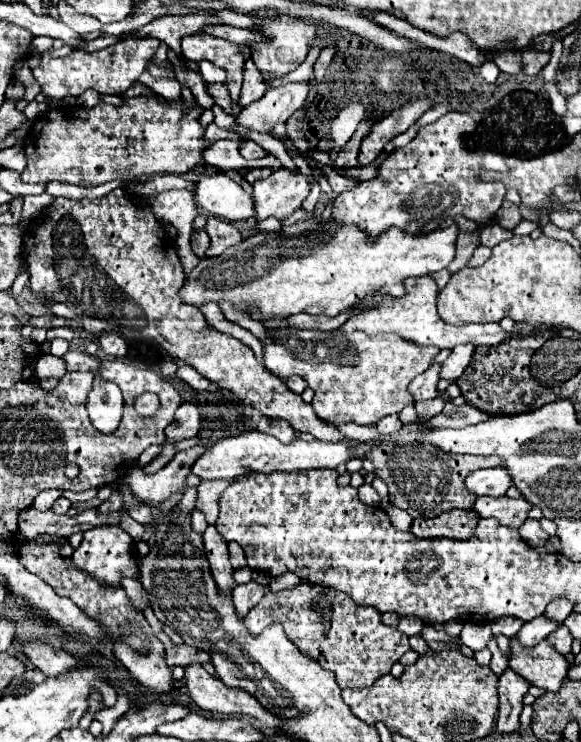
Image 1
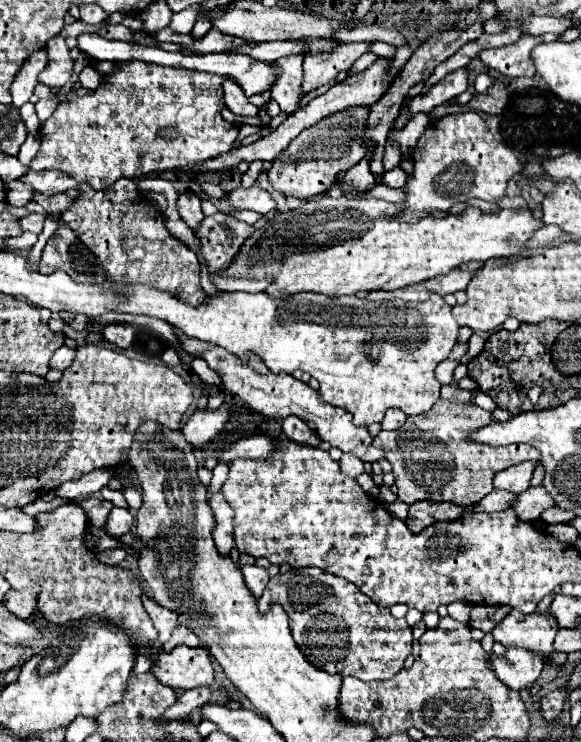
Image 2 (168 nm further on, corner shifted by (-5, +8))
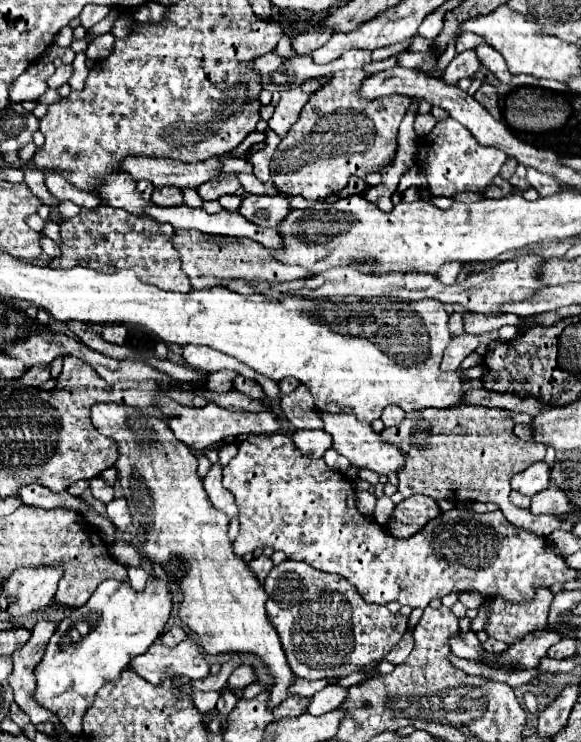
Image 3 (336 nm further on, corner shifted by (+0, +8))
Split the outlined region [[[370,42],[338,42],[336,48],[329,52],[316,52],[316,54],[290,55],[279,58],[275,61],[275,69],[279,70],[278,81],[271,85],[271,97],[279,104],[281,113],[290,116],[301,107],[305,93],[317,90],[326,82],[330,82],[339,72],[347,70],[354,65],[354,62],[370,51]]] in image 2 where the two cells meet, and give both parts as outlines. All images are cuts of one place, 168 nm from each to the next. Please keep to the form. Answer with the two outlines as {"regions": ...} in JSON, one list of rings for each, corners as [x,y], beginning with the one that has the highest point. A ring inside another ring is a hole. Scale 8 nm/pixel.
{"regions":[[[[338,42],[336,48],[329,52],[316,52],[316,54],[303,55],[303,81],[304,93],[317,90],[326,82],[330,82],[339,72],[347,70],[354,62],[370,51],[370,42]]],[[[290,55],[288,57],[279,58],[275,61],[275,69],[279,70],[280,75],[278,81],[271,85],[271,97],[279,104],[281,113],[290,116],[298,111],[301,107],[305,93],[302,89],[303,81],[303,55]]]]}

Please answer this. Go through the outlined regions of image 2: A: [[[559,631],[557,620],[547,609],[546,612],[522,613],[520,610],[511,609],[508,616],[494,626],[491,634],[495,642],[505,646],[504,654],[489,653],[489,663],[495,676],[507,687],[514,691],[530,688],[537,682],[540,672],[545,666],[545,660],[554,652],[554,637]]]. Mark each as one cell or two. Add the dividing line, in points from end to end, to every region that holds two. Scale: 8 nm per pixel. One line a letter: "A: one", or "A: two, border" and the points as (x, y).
A: two, border (506, 649), (508, 647), (523, 647), (533, 650), (545, 659)

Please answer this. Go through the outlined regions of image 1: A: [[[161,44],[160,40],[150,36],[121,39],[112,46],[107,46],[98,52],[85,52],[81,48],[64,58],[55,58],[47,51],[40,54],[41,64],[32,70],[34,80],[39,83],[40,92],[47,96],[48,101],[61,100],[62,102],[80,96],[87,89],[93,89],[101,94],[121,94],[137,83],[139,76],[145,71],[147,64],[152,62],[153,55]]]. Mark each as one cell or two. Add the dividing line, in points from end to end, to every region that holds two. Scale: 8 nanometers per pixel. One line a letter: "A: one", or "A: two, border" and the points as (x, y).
A: one

